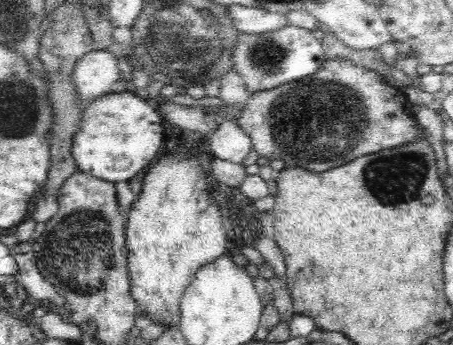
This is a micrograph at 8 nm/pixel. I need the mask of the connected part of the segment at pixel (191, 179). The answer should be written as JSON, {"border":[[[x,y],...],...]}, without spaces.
{"border":[[[179,152],[179,154],[171,154],[171,156],[161,157],[159,156],[156,163],[150,166],[145,176],[143,177],[143,188],[141,192],[136,196],[135,202],[130,208],[128,208],[127,225],[125,225],[125,236],[126,236],[126,248],[128,252],[128,271],[130,280],[130,296],[135,300],[136,304],[139,304],[141,308],[145,308],[145,312],[149,312],[151,320],[155,322],[161,322],[163,326],[171,326],[171,324],[179,324],[180,322],[180,298],[183,296],[185,289],[191,284],[195,278],[197,268],[199,266],[205,266],[208,262],[211,262],[214,258],[223,255],[225,250],[225,238],[227,238],[227,226],[225,226],[225,218],[221,214],[221,210],[217,208],[215,204],[215,198],[211,196],[211,184],[209,181],[212,180],[209,170],[208,163],[210,162],[210,152],[206,154],[205,158],[197,157],[181,157],[176,158],[177,155],[186,155],[186,152]]]}

